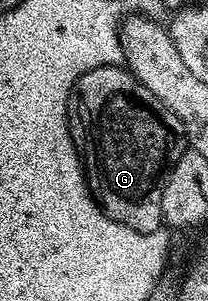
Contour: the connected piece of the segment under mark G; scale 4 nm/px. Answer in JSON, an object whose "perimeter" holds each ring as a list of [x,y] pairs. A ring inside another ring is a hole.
{"perimeter":[[[122,64],[85,71],[75,84],[74,96],[70,112],[83,112],[91,124],[91,138],[83,153],[91,196],[117,223],[138,233],[156,233],[164,224],[161,195],[167,174],[181,152],[181,119]]]}

